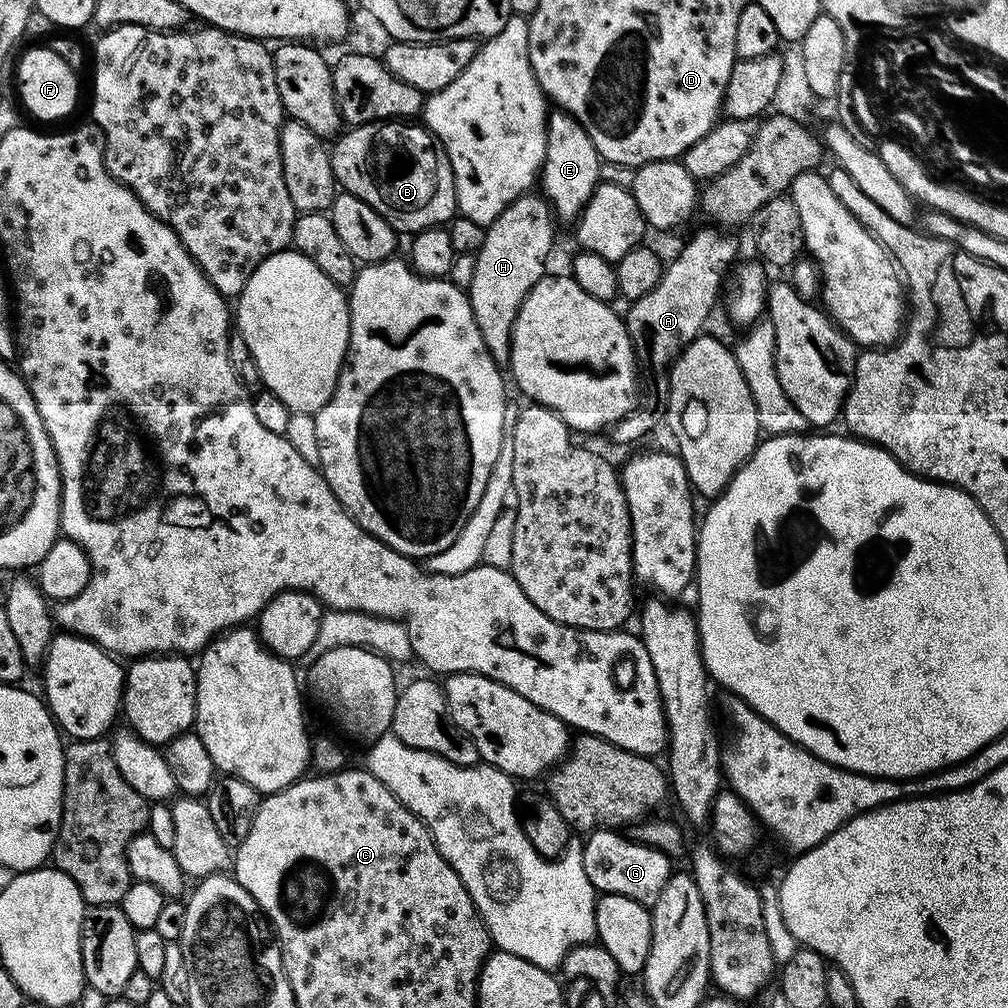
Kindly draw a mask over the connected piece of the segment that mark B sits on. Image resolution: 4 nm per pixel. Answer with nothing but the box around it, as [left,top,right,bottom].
[330,122,457,234]

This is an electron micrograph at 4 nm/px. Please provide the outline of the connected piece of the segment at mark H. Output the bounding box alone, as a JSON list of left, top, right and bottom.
[468,194,556,365]

